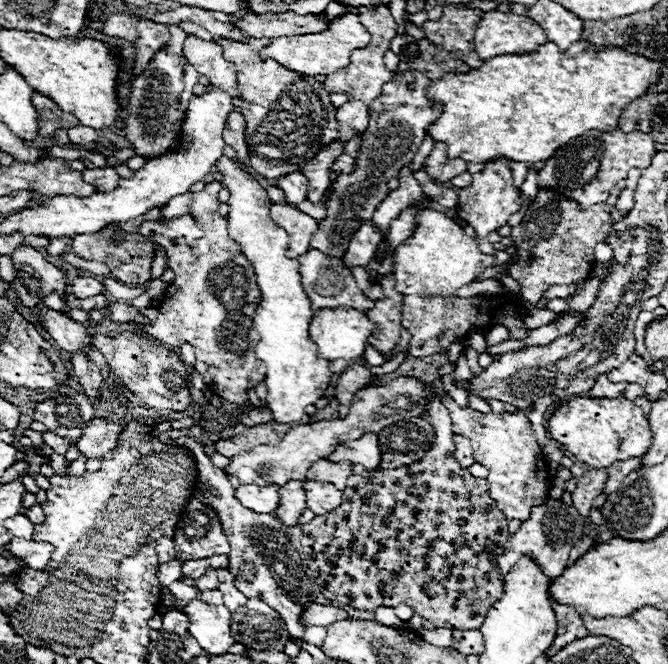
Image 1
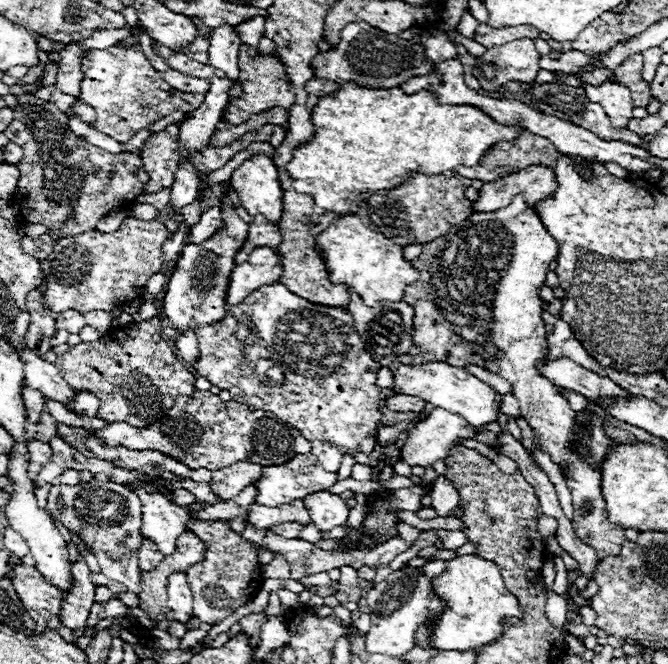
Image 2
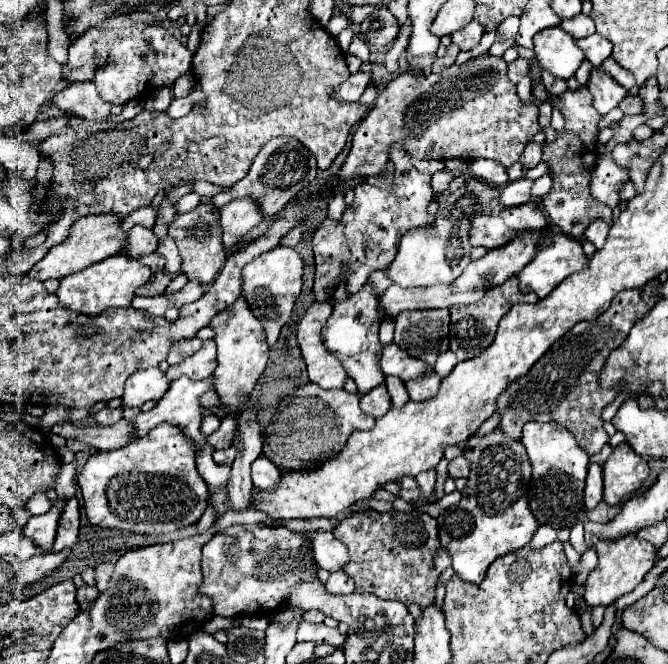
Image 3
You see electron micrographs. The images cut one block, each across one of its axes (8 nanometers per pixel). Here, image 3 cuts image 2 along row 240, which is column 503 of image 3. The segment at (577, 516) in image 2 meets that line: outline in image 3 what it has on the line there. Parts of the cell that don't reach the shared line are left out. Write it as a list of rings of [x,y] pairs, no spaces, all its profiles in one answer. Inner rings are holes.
[[[500,428],[484,436],[472,436],[464,446],[464,458],[470,462],[468,484],[462,490],[462,500],[440,512],[438,530],[442,548],[452,556],[454,572],[472,584],[480,584],[496,558],[530,544],[538,528],[524,494],[528,486],[522,480],[532,478],[532,466],[524,444],[506,436]]]

